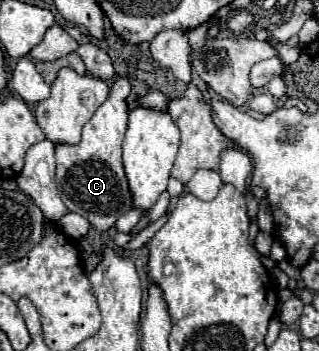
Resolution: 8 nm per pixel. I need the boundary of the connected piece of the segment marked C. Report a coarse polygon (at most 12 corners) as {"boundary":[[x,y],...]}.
{"boundary":[[130,83],[56,147],[68,211],[106,231],[132,209],[122,167]]}

